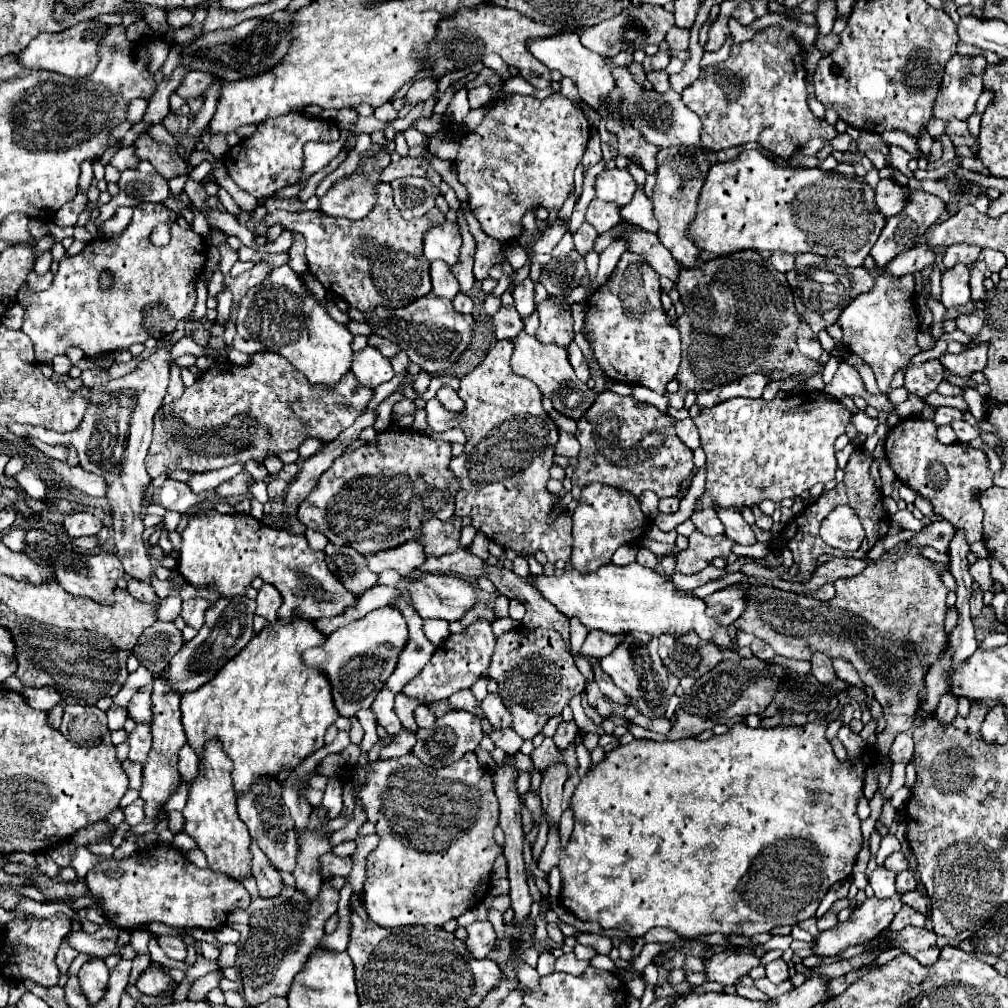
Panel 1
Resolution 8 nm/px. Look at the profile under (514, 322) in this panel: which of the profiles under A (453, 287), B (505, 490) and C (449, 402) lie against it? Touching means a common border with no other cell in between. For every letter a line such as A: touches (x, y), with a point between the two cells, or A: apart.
A: apart
B: touches (503, 339)
C: apart

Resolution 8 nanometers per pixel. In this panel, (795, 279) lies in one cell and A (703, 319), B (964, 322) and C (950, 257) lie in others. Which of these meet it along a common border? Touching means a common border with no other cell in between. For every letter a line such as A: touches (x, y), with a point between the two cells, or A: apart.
A: touches (790, 288)
B: apart
C: apart

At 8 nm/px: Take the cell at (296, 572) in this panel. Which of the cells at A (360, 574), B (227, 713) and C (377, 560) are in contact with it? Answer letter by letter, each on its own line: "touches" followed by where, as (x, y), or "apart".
A: touches (336, 577)
B: touches (299, 617)
C: apart

